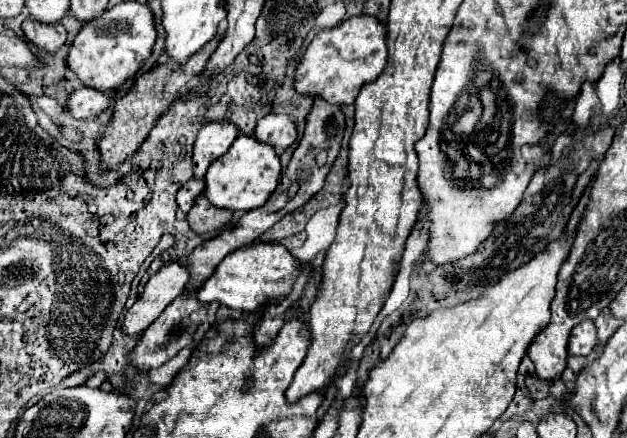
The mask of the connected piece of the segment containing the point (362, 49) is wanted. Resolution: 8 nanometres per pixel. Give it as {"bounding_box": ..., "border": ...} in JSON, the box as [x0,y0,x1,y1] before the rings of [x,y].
{"bounding_box":[294,16,386,104],"border":[[[352,16],[342,24],[318,32],[296,64],[294,90],[302,96],[322,98],[328,104],[354,104],[362,84],[374,80],[386,66],[386,26],[374,16]]]}

